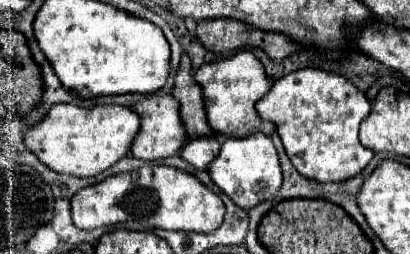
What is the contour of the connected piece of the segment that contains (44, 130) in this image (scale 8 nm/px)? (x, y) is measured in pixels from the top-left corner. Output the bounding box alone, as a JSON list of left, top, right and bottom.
[23,104,139,178]

